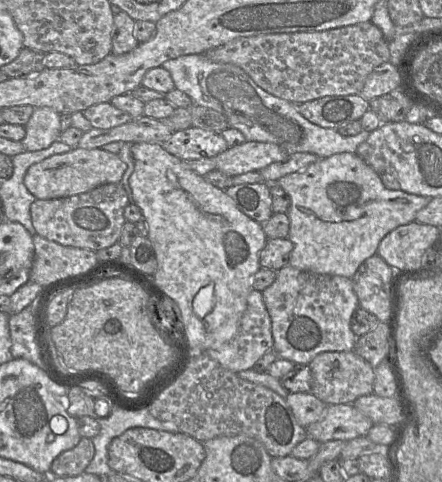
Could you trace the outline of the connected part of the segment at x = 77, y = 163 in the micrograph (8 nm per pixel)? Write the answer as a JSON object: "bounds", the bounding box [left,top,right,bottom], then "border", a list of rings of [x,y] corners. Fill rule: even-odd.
{"bounds":[24,147,126,199],"border":[[[77,147],[31,165],[24,176],[24,185],[36,199],[64,198],[86,193],[104,184],[119,183],[126,168],[126,164],[115,153],[101,148]]]}

